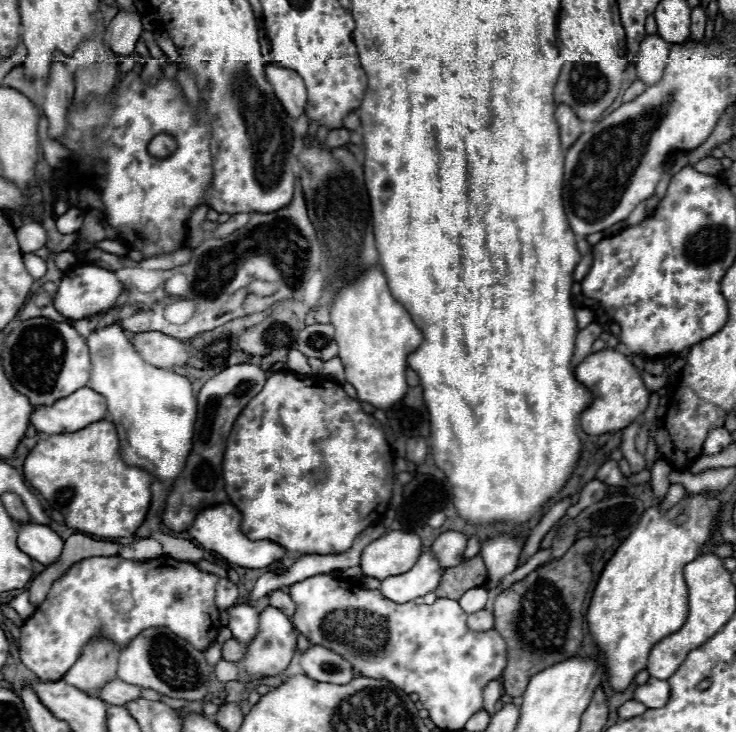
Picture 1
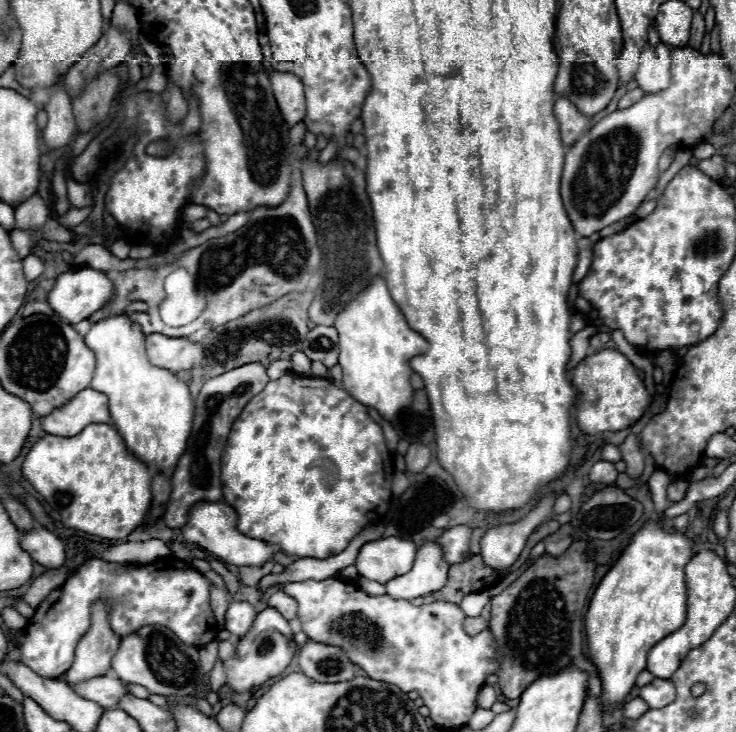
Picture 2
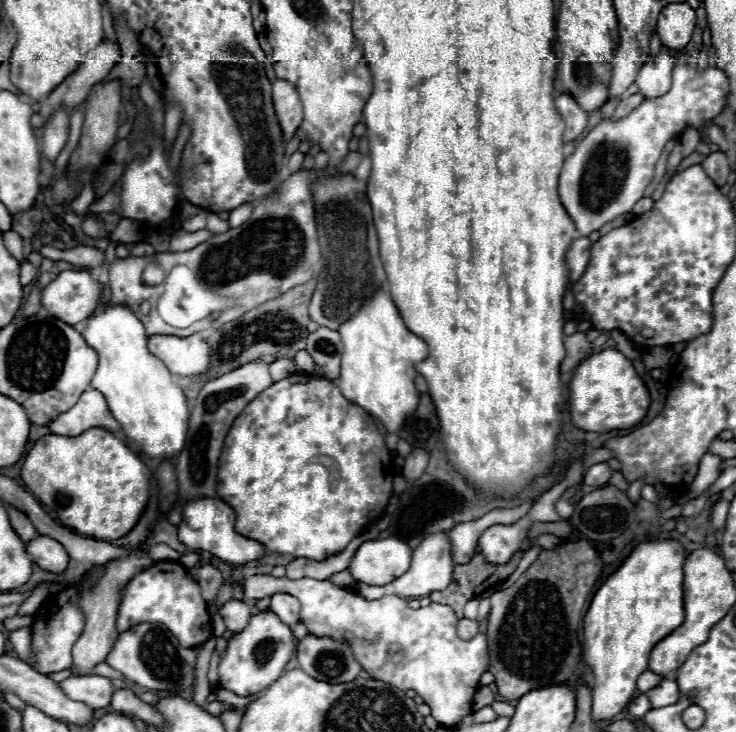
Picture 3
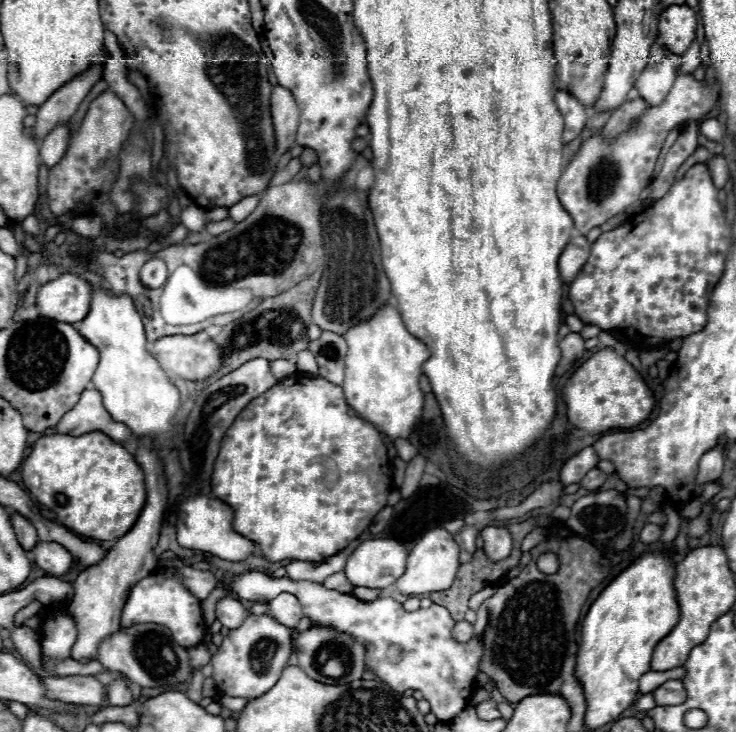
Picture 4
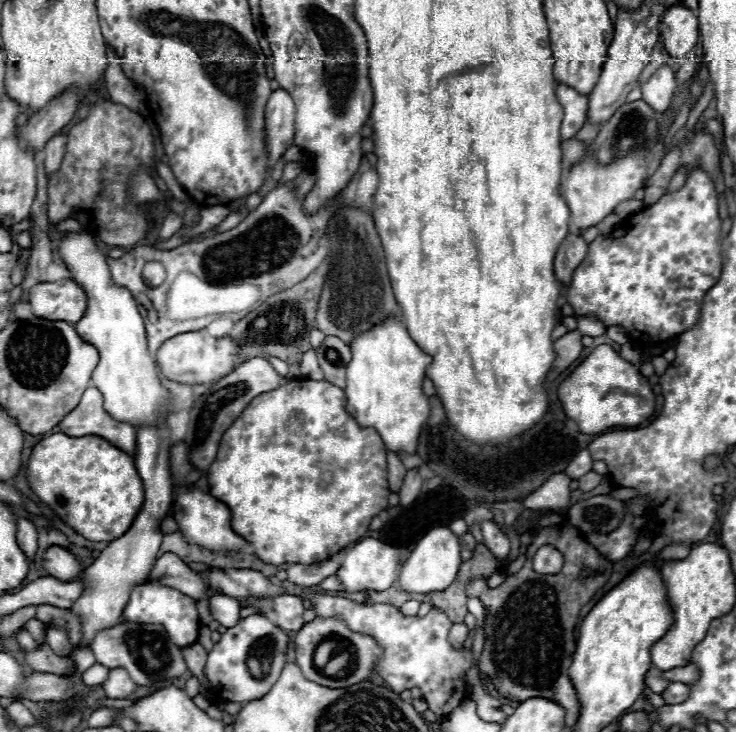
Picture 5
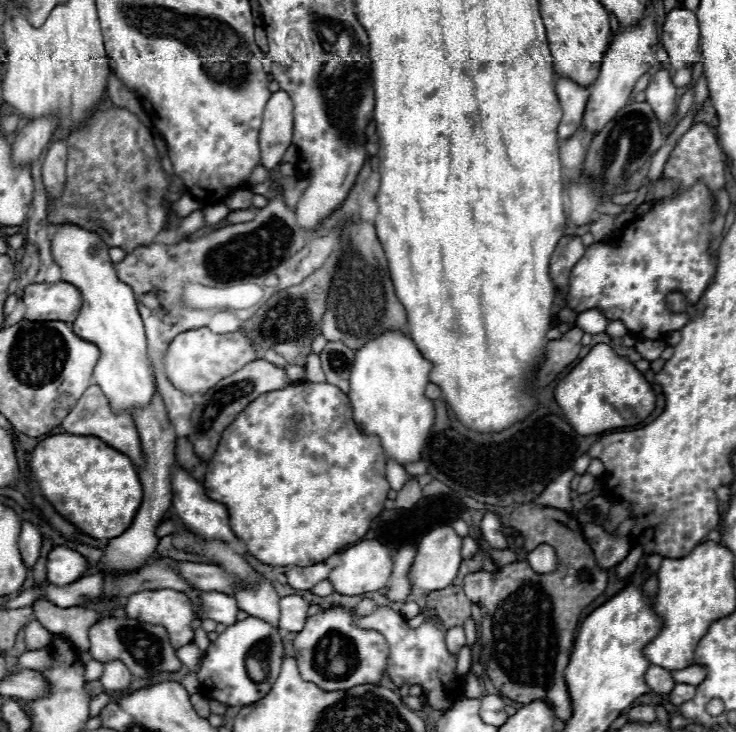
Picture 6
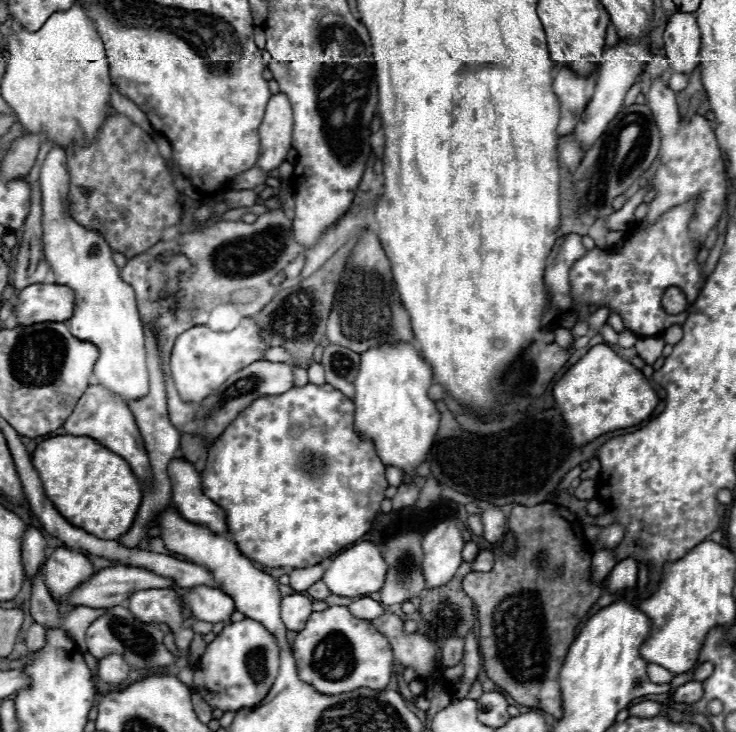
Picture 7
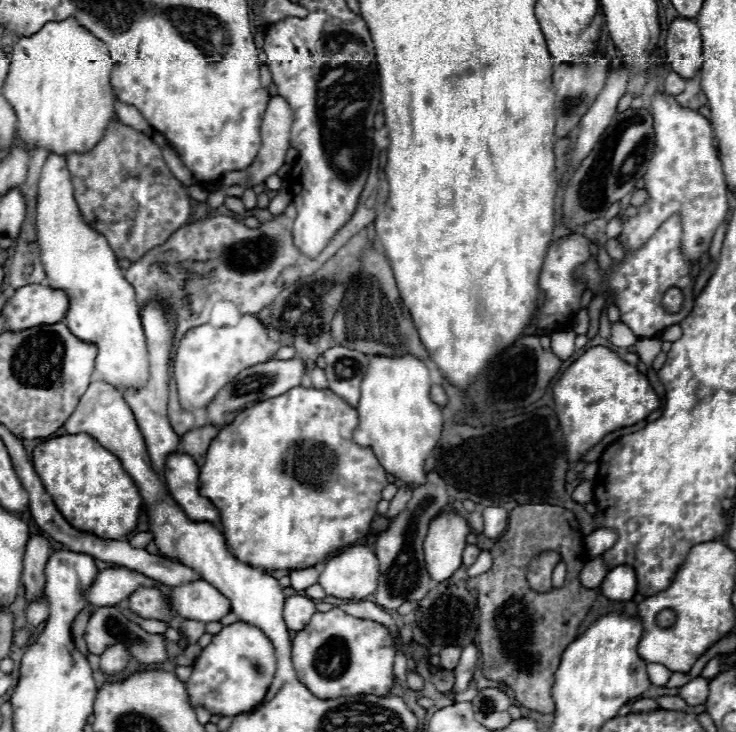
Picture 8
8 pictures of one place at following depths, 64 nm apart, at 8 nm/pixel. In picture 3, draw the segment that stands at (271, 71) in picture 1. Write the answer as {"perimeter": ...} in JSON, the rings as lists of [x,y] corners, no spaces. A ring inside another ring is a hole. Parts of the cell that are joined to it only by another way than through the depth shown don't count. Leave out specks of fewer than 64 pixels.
{"perimeter":[[[276,80],[272,100],[274,100],[278,124],[284,132],[284,142],[288,142],[296,134],[298,126],[302,124],[302,104],[298,98],[298,92],[290,82]]]}

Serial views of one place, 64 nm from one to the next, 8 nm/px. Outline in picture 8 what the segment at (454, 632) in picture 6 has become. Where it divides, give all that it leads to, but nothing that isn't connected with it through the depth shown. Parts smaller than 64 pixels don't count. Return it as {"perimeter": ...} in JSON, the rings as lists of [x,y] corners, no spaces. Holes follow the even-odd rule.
{"perimeter":[[[446,646],[446,648],[442,648],[440,650],[440,668],[452,670],[458,664],[458,660],[460,660],[460,652],[462,652],[460,646]]]}

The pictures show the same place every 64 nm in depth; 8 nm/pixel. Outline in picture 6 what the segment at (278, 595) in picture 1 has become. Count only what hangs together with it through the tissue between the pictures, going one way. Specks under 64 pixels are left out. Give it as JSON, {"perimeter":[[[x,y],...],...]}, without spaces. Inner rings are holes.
{"perimeter":[[[292,594],[280,598],[280,628],[284,632],[300,632],[304,628],[304,622],[308,618],[310,602],[306,602],[302,596]]]}

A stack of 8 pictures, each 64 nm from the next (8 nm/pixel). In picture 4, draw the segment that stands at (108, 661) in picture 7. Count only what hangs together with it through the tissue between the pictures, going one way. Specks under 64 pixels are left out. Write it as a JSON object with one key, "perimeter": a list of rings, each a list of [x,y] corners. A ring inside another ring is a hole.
{"perimeter":[[[126,676],[114,678],[112,684],[108,684],[108,702],[110,702],[110,706],[128,706],[130,700],[132,700],[132,690],[128,686]]]}

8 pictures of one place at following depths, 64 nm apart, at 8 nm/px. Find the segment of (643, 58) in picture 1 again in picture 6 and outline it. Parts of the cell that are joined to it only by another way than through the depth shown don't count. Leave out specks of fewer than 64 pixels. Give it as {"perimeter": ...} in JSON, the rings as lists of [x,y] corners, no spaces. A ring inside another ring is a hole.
{"perimeter":[[[660,70],[650,80],[650,84],[646,88],[646,102],[656,112],[656,118],[660,120],[660,124],[664,124],[664,126],[674,124],[672,120],[676,116],[676,88],[670,80],[668,70]]]}

